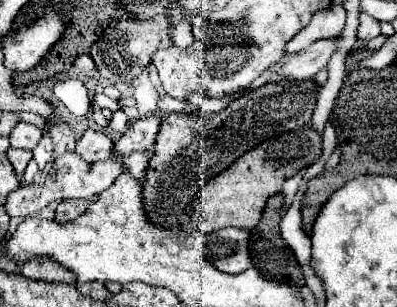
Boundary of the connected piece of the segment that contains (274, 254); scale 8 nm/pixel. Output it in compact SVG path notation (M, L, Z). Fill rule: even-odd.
M281 193L273 195L269 199L269 203L265 205L263 209L263 215L261 215L261 221L257 225L257 229L253 229L251 237L249 237L249 253L251 253L251 261L253 261L253 267L263 275L263 277L269 277L271 281L285 281L287 285L305 285L303 281L303 273L301 269L297 267L297 261L295 261L295 255L293 251L289 249L289 245L283 241L281 233L279 233L279 221L281 221L281 215L279 215L279 209L281 209ZM275 199L277 199L277 209L275 209Z

